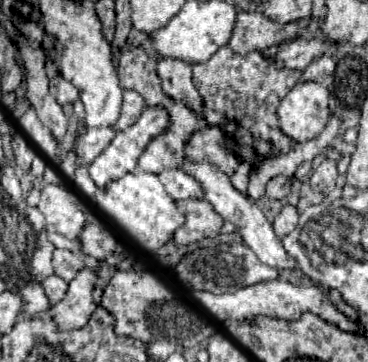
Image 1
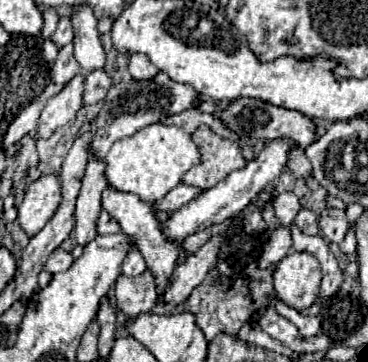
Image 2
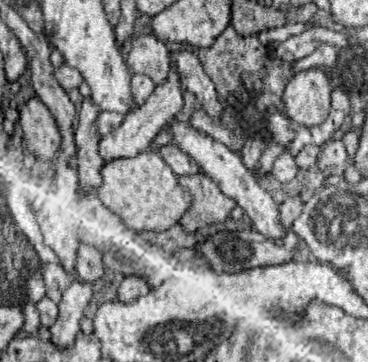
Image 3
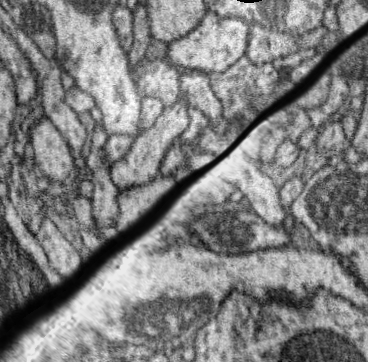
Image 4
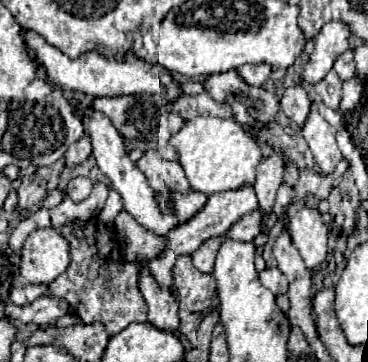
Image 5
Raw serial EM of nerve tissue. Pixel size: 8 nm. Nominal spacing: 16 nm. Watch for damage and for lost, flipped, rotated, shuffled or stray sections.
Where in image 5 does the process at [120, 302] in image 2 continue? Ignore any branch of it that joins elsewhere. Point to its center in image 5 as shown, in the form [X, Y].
[196, 290]

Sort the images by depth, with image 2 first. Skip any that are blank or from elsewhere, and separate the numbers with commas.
2, 3, 4, 5, 1

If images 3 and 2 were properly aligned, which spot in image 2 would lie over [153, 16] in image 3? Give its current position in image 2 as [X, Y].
[132, 335]

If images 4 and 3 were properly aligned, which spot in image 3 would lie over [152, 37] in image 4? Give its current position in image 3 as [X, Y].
[139, 10]

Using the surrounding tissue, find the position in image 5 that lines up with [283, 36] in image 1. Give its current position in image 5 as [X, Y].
[56, 331]

